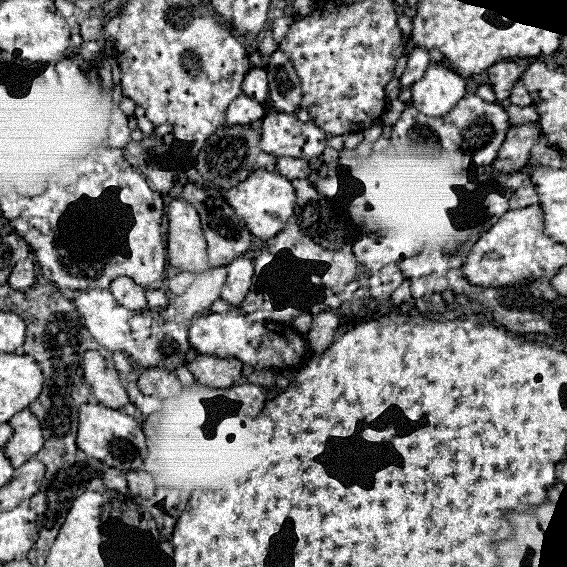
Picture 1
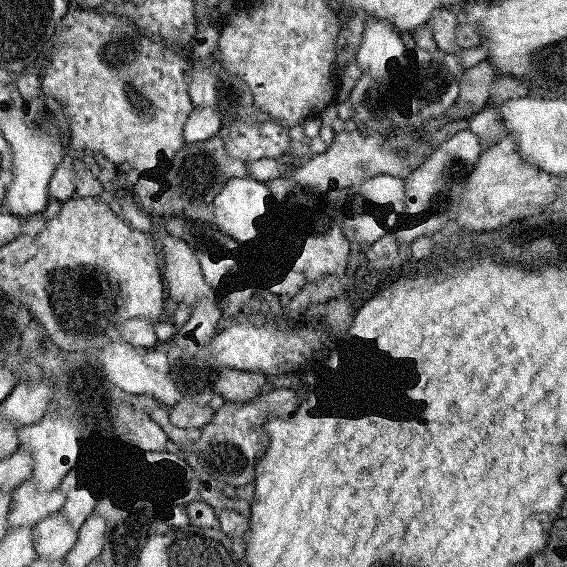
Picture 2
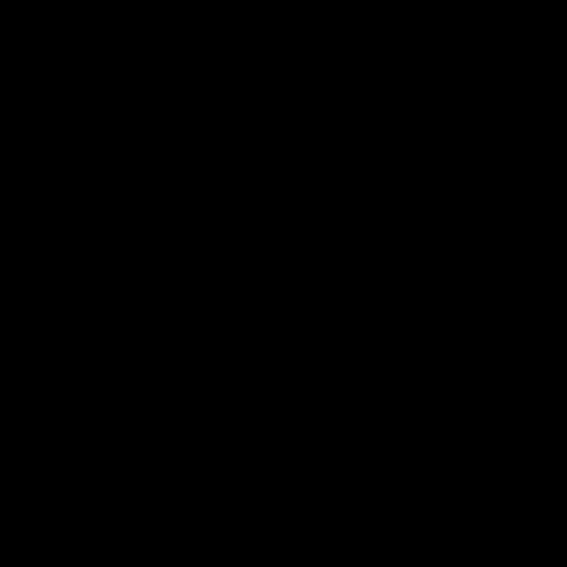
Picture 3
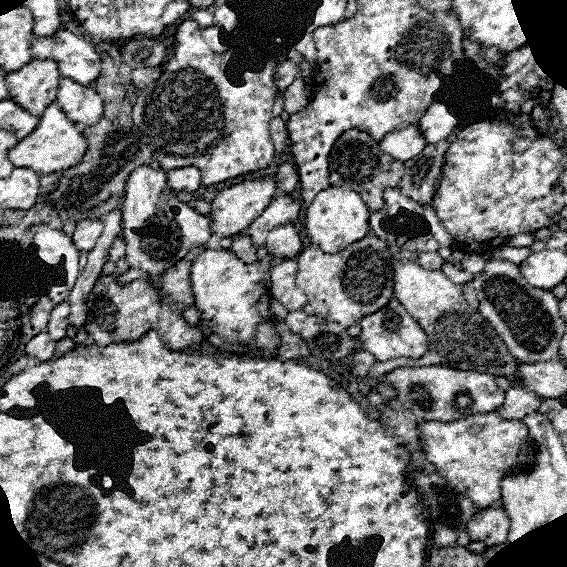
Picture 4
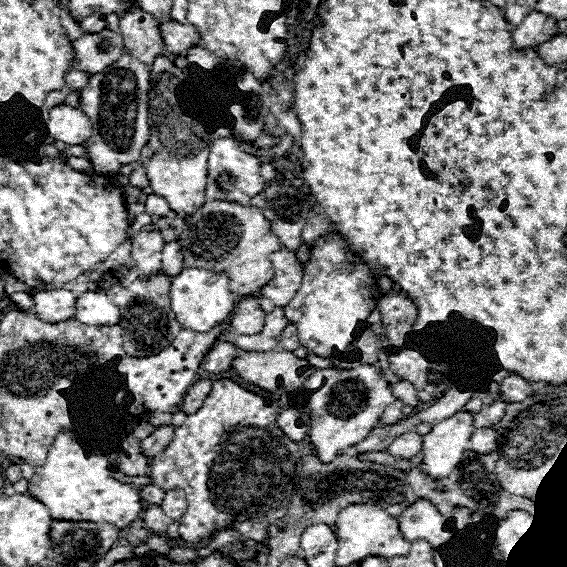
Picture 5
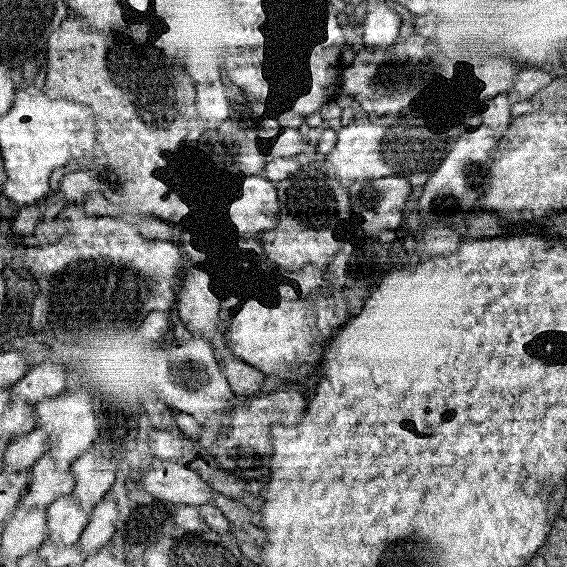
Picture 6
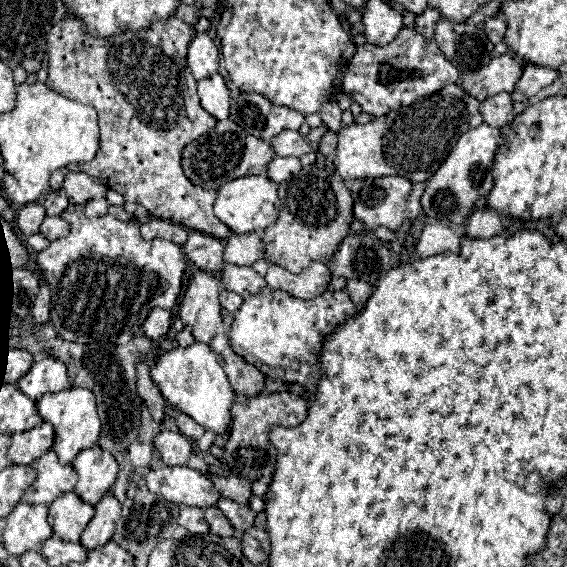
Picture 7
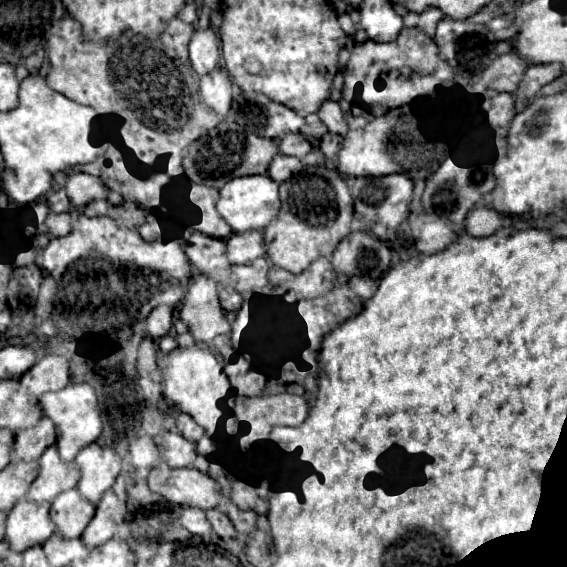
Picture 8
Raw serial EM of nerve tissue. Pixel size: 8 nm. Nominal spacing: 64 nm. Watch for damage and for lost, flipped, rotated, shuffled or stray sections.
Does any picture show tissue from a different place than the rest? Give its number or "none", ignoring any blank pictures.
none

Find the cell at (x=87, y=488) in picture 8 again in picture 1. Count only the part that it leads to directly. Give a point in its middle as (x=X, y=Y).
(x=28, y=440)

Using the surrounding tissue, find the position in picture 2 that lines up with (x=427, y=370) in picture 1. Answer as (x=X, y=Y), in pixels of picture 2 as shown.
(x=445, y=328)

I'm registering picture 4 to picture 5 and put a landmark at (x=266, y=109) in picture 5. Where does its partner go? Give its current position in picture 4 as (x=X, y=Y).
(x=409, y=406)

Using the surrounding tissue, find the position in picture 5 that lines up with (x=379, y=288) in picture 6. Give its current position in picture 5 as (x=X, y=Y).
(x=313, y=193)

